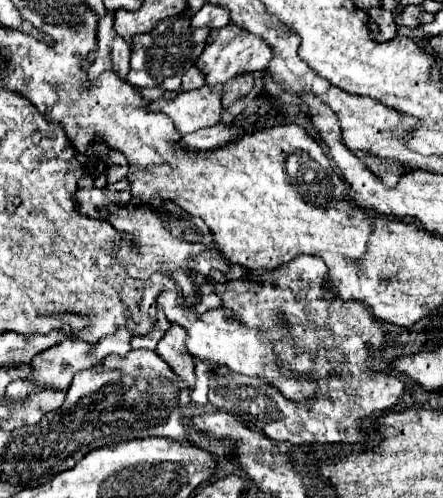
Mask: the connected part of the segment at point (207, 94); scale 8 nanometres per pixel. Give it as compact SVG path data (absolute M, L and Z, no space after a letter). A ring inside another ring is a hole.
M203 86L199 90L181 92L175 100L157 100L147 106L151 112L163 112L175 124L175 130L185 136L199 128L215 126L221 120L221 94L219 86Z

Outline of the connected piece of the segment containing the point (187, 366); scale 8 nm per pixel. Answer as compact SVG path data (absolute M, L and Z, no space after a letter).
M171 324L171 328L159 340L155 352L171 366L175 374L179 374L189 384L189 388L195 388L195 372L193 372L195 360L187 352L187 346L185 346L187 338L189 334L183 332L183 326Z

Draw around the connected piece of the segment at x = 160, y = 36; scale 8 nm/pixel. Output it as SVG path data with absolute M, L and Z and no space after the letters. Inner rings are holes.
M183 14L161 22L149 34L137 34L133 38L131 50L131 72L127 74L125 80L135 88L177 90L181 86L181 76L185 74L187 68L193 66L197 56L203 52L207 38L209 30L207 28L193 30L189 26L189 18L185 18Z

